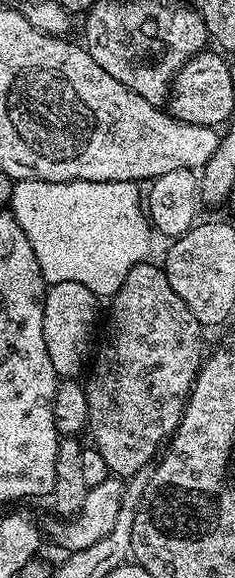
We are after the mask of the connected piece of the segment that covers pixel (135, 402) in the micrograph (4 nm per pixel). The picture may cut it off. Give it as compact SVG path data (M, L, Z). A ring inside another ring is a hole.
M147 260L132 267L128 276L124 276L124 284L120 284L120 288L109 299L106 339L98 355L97 350L93 355L88 370L90 379L84 382L90 417L88 434L94 437L93 449L104 456L104 464L108 464L111 475L123 480L133 478L159 457L164 443L177 430L178 421L186 413L186 401L190 399L190 390L204 361L203 326L196 320L196 316L192 316L188 304L176 296L172 284L168 284L165 269L161 265L153 266L152 263Z

